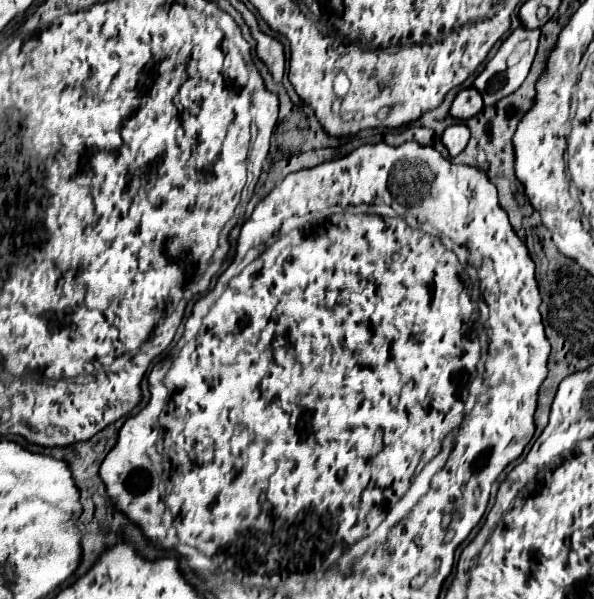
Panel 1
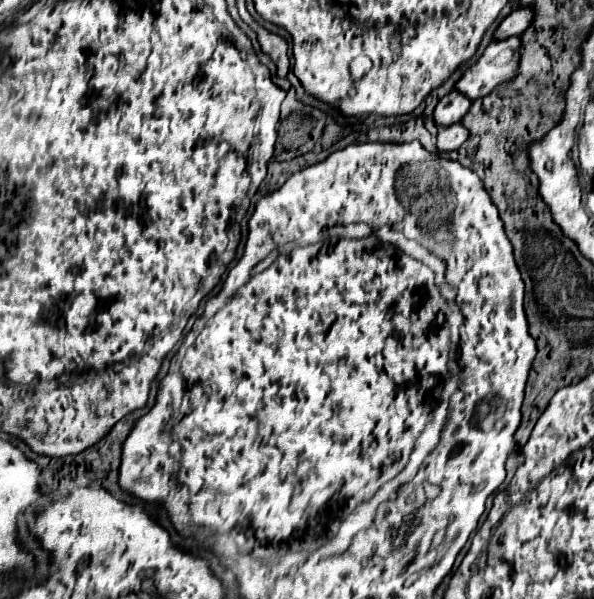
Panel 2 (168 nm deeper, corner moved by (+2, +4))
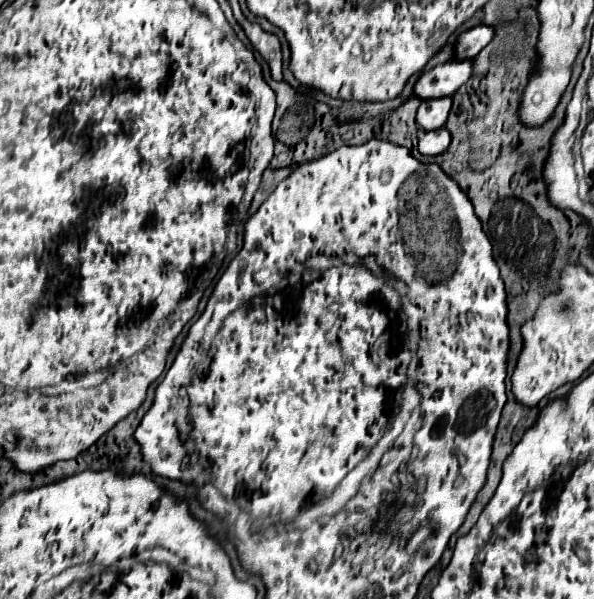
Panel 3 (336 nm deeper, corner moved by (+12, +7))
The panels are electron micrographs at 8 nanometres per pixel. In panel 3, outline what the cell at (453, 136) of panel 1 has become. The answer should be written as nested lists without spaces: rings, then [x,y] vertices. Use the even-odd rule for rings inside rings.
[[[440,127],[440,129],[436,129],[436,131],[428,131],[428,133],[424,133],[424,135],[420,137],[418,151],[420,151],[422,155],[434,157],[434,155],[444,153],[444,151],[448,149],[448,145],[450,145],[450,133],[448,133],[446,127]]]

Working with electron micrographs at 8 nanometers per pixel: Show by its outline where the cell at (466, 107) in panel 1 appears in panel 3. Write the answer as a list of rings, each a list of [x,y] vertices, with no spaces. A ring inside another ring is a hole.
[[[450,97],[422,101],[418,107],[418,115],[416,115],[418,127],[424,131],[434,131],[436,127],[444,127],[448,113],[450,113],[450,107],[452,107]]]

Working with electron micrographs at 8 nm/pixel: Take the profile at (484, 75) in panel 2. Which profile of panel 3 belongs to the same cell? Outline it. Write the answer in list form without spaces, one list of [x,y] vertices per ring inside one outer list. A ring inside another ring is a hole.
[[[450,61],[424,69],[414,85],[414,95],[420,99],[450,97],[460,85],[464,85],[472,75],[472,61]]]

